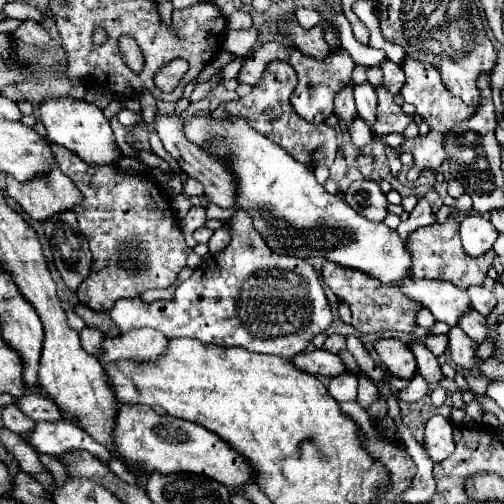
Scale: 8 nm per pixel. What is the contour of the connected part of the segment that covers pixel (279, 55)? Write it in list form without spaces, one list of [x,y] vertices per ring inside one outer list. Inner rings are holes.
[[[277,41],[265,43],[251,57],[245,59],[243,69],[237,75],[237,81],[255,81],[255,71],[261,71],[261,67],[265,67],[267,63],[271,63],[275,59],[289,59],[291,67],[299,75],[299,83],[295,87],[295,91],[291,93],[291,107],[299,117],[303,117],[309,123],[323,123],[329,115],[333,115],[335,93],[344,89],[345,83],[351,79],[355,67],[355,62],[345,50],[340,49],[331,53],[325,61],[317,61],[285,43],[277,43]]]

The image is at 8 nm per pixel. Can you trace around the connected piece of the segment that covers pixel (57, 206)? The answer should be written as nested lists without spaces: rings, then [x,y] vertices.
[[[55,167],[45,177],[25,183],[7,177],[7,193],[33,221],[47,221],[57,213],[75,209],[83,201],[81,191],[63,171],[59,171],[59,167]]]

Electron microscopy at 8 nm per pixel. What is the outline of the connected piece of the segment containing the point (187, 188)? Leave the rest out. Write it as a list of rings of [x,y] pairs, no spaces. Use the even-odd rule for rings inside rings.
[[[187,177],[187,179],[183,181],[183,193],[189,195],[189,197],[193,197],[193,195],[203,195],[203,185],[201,185],[197,179]]]

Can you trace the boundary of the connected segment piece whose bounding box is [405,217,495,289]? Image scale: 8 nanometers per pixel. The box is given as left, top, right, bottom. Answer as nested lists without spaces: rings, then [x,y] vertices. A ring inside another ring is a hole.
[[[449,217],[445,223],[435,223],[429,227],[419,227],[417,231],[413,231],[409,235],[409,239],[405,241],[405,247],[411,253],[411,275],[414,279],[442,279],[461,285],[461,289],[467,289],[471,285],[483,285],[489,267],[493,265],[495,253],[489,251],[483,257],[469,257],[463,247],[461,247],[461,239],[459,239],[459,221],[455,221],[453,217]]]

